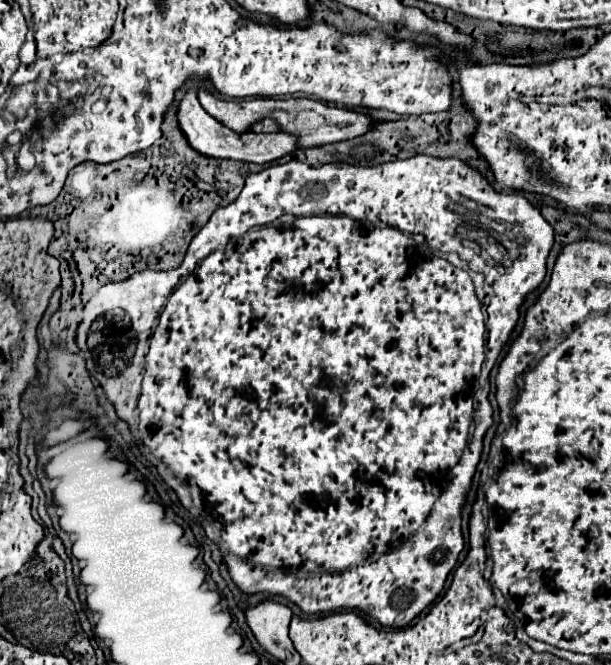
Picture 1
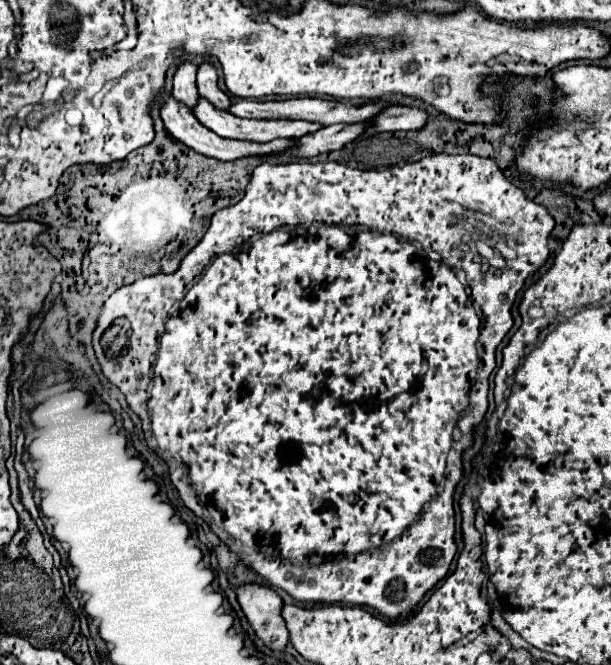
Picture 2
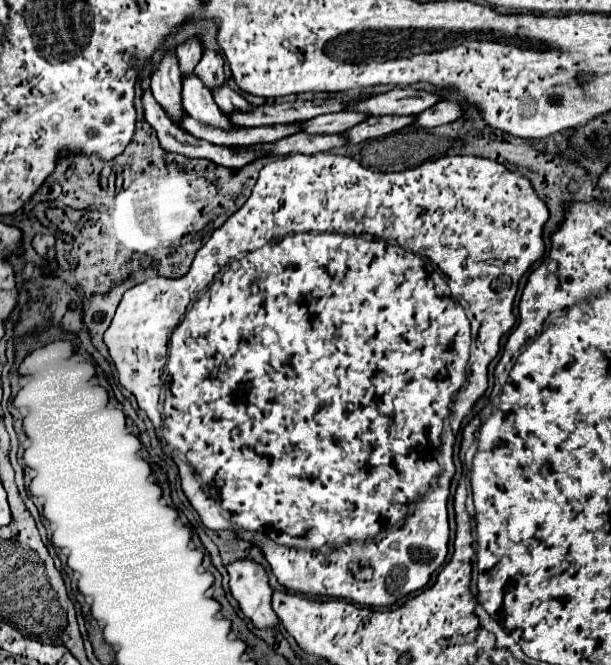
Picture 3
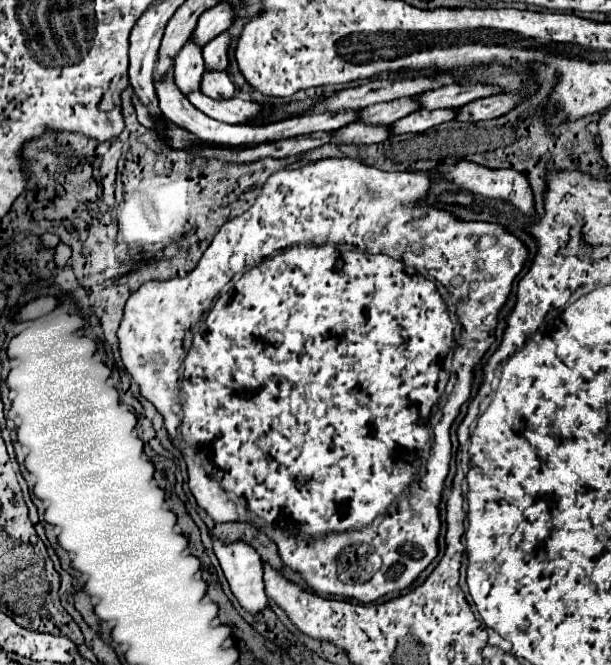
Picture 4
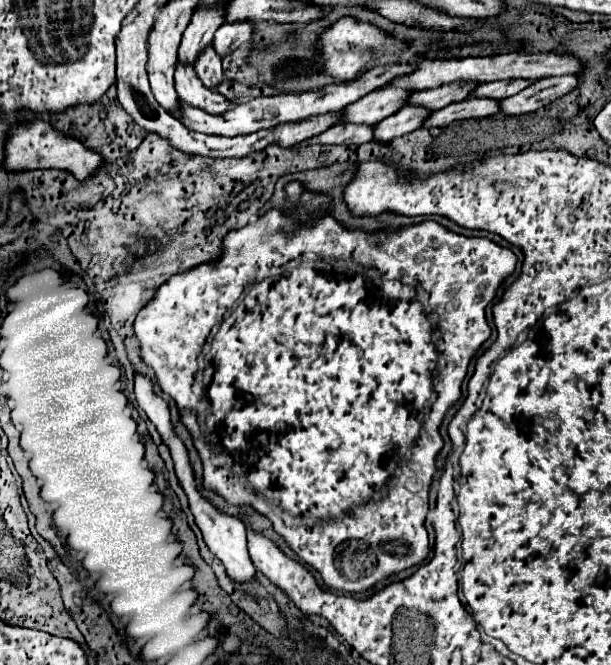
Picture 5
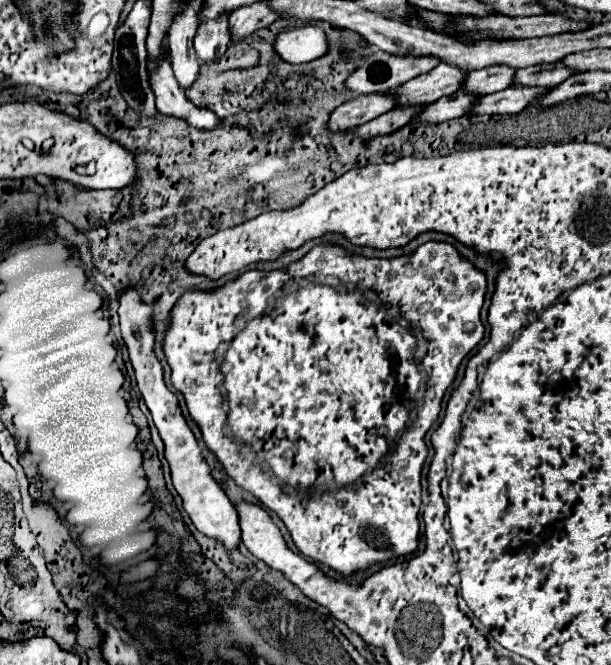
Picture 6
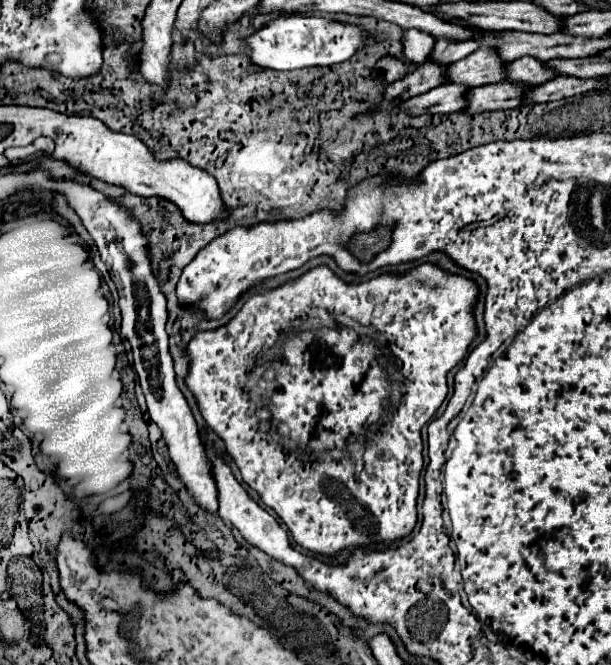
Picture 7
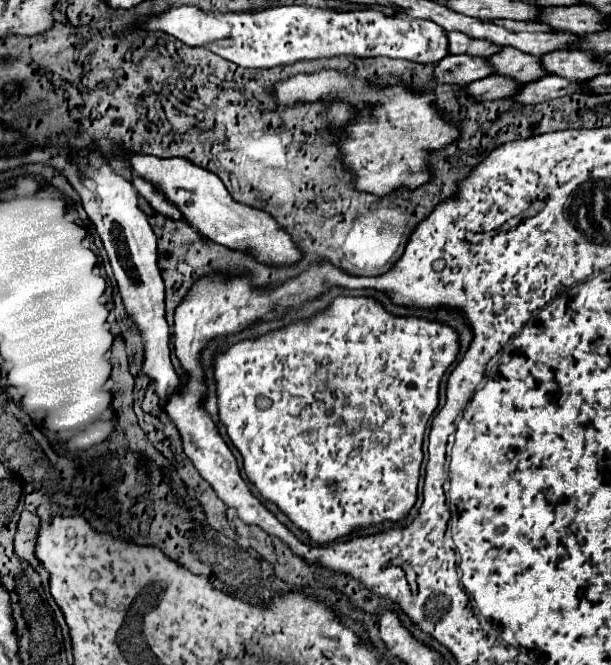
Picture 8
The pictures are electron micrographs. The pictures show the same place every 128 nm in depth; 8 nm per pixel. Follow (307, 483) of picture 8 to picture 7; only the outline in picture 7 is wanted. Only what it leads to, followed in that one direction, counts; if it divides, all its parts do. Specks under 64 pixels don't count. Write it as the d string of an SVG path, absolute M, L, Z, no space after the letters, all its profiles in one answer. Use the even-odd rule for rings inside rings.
M422 264L422 266L418 266L416 270L412 270L412 272L408 272L408 274L404 274L404 276L396 276L396 274L382 274L382 276L378 276L378 278L370 278L370 280L364 280L364 282L358 282L358 284L346 284L346 282L342 282L328 266L318 266L318 268L314 268L314 270L310 270L308 274L304 274L300 280L296 280L296 282L292 282L292 284L286 284L286 286L280 286L278 290L266 290L266 292L262 292L262 294L254 294L254 296L250 296L250 300L244 304L244 308L236 314L236 318L228 324L228 326L224 326L224 328L220 328L220 330L214 330L214 332L196 332L194 334L194 338L190 340L190 344L188 344L188 356L190 356L190 372L188 372L188 376L186 376L186 384L188 384L188 388L192 390L192 394L194 394L194 398L198 400L198 404L200 404L200 410L202 410L202 414L204 414L204 420L208 422L208 426L212 426L214 428L214 432L224 440L225 450L234 458L234 462L240 466L240 472L242 472L242 478L244 478L244 482L250 486L250 488L254 488L258 494L260 494L260 500L268 506L268 508L272 508L284 522L286 522L286 526L290 528L290 532L296 532L294 534L294 538L296 538L296 542L302 546L302 548L306 548L306 550L310 550L310 552L314 552L314 554L324 554L324 556L334 556L334 554L338 554L340 550L344 550L344 548L350 548L350 546L366 546L366 544L370 544L370 542L384 542L384 544L388 544L388 542L392 542L392 540L400 540L400 538L404 538L404 536L408 536L410 532L412 532L412 528L414 528L414 524L416 524L416 498L418 498L418 482L420 482L420 472L422 472L422 438L420 438L420 430L422 430L422 426L424 424L428 424L430 420L432 420L432 416L434 416L434 412L440 408L440 404L444 402L444 398L446 398L446 394L448 394L448 384L446 384L446 374L466 356L466 352L468 352L468 346L470 346L470 342L472 342L472 338L476 336L476 324L474 324L474 316L472 316L472 310L474 310L474 302L476 302L476 296L478 296L478 288L476 288L476 284L472 282L472 280L468 280L468 278L462 278L462 276L454 276L454 274L448 274L448 272L444 272L444 270L440 270L438 266L434 266L434 264ZM336 314L344 314L344 316L348 316L348 318L352 318L352 320L356 320L360 326L371 326L374 333L380 334L380 339L376 339L375 344L382 344L382 347L386 345L396 358L396 362L398 366L400 366L400 374L404 376L404 382L400 382L400 394L402 394L402 398L400 398L400 402L398 404L394 404L396 406L396 410L394 410L394 414L388 414L386 418L384 418L384 406L388 404L388 394L390 394L390 382L386 382L386 376L384 376L384 370L382 370L382 366L376 362L376 356L378 356L378 350L376 350L376 346L374 346L374 342L372 340L368 340L368 338L360 338L352 328L336 328L336 330L314 330L314 332L302 332L302 334L294 334L296 332L296 324L298 322L302 322L302 320L306 320L306 318L320 318L320 320L326 320L326 322L330 322L330 318L334 318ZM274 346L278 346L280 348L280 360L262 360L262 370L264 370L264 376L262 376L262 380L260 380L260 388L262 390L266 390L266 386L268 386L268 396L266 394L262 394L264 398L268 398L270 400L270 414L272 414L272 420L274 420L274 424L276 424L276 430L278 430L278 434L280 436L284 436L284 438L292 438L292 440L296 440L296 450L298 452L293 452L291 450L284 449L282 443L278 440L275 440L273 436L274 430L272 430L271 423L269 421L260 420L258 416L256 416L256 404L252 404L250 402L250 398L248 398L248 380L250 380L250 372L252 372L252 368L256 366L256 362L260 360L260 358L264 358ZM364 430L372 430L370 434L368 434L368 440L366 440L366 444L364 444L364 456L362 456L362 466L358 468L358 462L356 460L352 460L352 458L340 458L336 452L338 450L344 450L348 444L354 444L358 438L362 438L364 436Z

